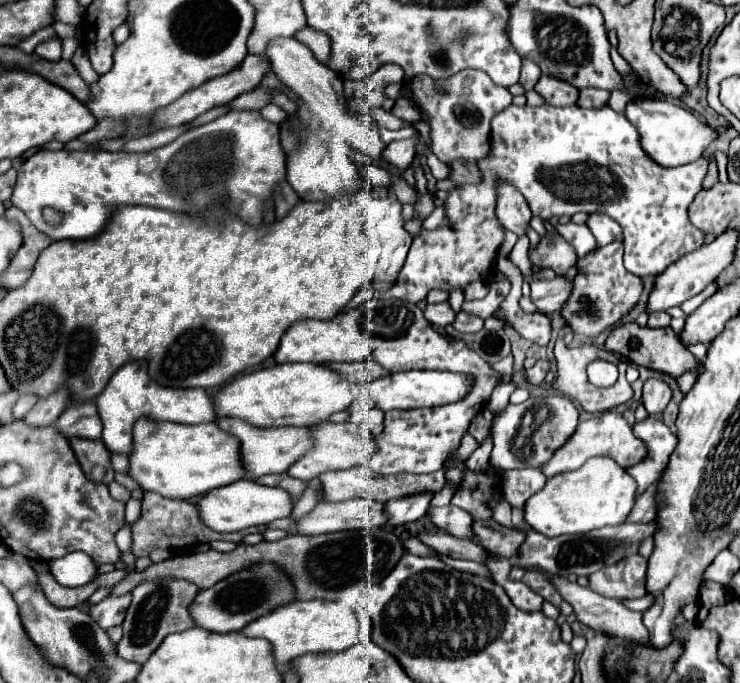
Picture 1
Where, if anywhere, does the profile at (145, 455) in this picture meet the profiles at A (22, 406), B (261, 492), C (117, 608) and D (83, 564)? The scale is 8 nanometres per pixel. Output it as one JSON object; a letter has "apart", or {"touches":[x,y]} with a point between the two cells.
{"A":"apart","B":{"touches":[222,485]},"C":"apart","D":"apart"}

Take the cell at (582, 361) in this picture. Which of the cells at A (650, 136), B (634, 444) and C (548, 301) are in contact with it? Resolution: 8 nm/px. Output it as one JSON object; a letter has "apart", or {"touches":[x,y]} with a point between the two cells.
{"A":"apart","B":{"touches":[604,411]},"C":"apart"}

